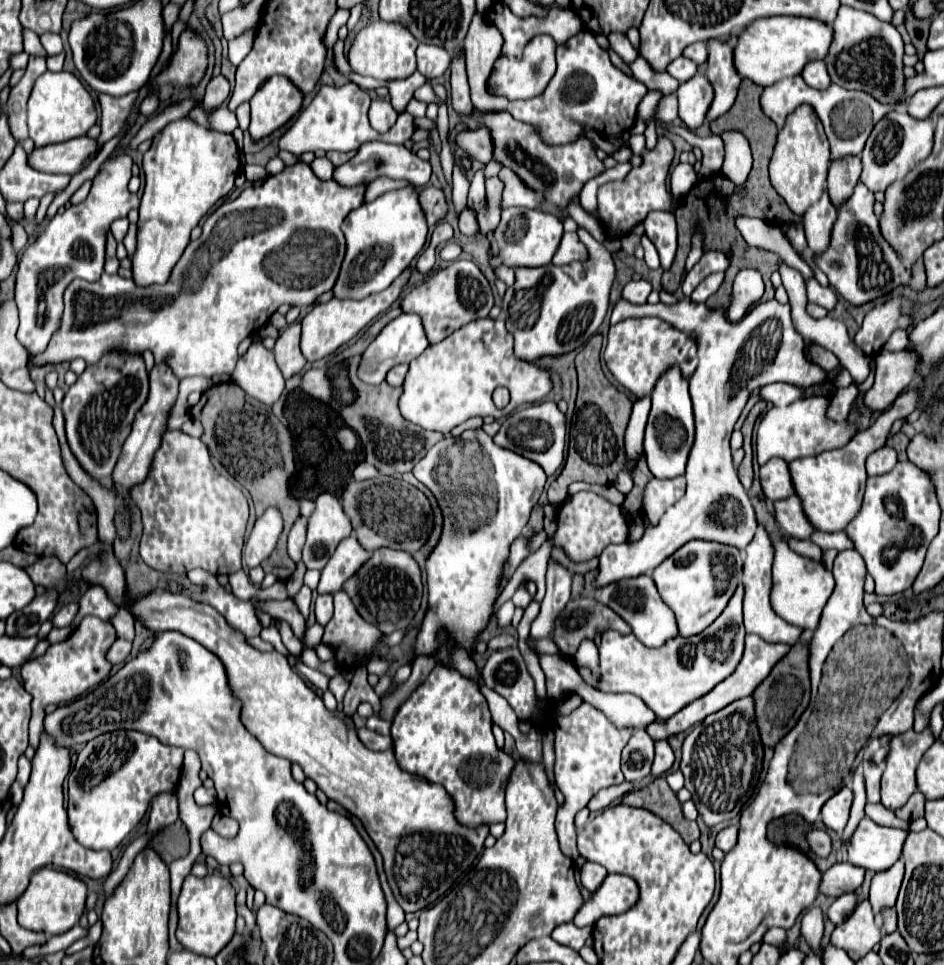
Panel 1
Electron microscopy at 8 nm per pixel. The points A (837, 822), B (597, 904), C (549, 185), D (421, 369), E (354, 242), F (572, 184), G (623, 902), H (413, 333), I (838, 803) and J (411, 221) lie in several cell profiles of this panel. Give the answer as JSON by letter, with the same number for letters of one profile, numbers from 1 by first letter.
{"A":1,"B":2,"C":3,"D":4,"E":5,"F":3,"G":2,"H":6,"I":1,"J":5}

